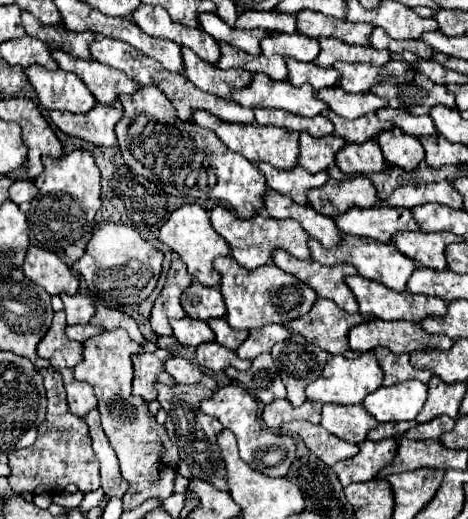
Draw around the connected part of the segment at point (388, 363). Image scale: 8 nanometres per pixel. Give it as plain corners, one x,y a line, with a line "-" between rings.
375,348
373,350
383,372
385,372
385,380
383,386
393,386
405,380
421,380
421,382
429,382
429,378
433,376
433,372
427,370
417,370
409,364
409,354
393,354
387,348

